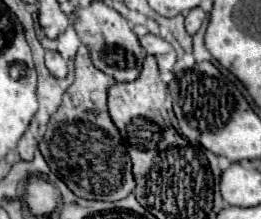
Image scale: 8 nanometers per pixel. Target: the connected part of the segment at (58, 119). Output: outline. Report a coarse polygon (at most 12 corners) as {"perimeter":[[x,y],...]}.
{"perimeter":[[75,54],[75,82],[39,144],[79,198],[135,188],[107,112],[115,80]]}

